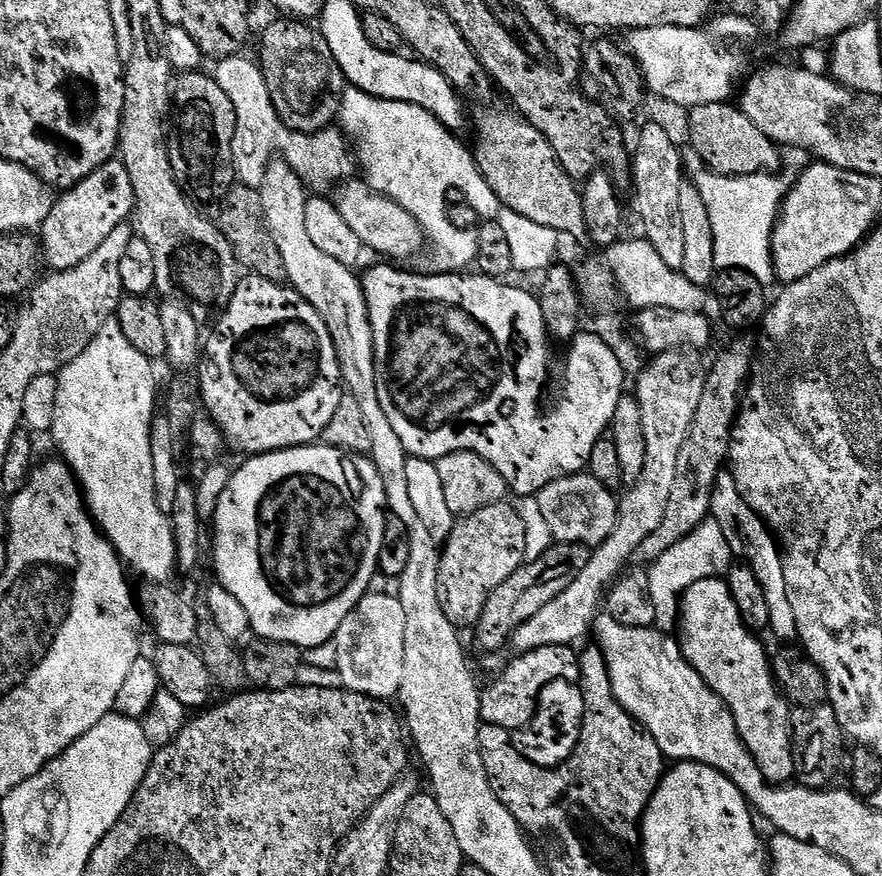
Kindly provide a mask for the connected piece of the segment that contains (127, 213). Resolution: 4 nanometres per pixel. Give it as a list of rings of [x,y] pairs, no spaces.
[[[113,158],[98,166],[94,174],[55,197],[50,214],[38,229],[43,263],[47,267],[49,264],[52,272],[65,272],[78,266],[78,262],[86,262],[86,258],[90,258],[90,254],[94,254],[94,250],[133,215],[135,207],[134,186],[123,162]]]

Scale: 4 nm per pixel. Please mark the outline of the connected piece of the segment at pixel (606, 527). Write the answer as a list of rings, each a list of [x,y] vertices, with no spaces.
[[[591,474],[563,476],[536,493],[538,510],[550,526],[553,541],[561,544],[595,546],[606,542],[616,525],[617,497],[613,489],[602,486]]]

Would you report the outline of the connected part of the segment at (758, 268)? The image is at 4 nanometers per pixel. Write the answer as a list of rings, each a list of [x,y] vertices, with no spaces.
[[[700,170],[697,174],[694,187],[698,194],[702,194],[702,202],[710,218],[717,269],[746,270],[754,274],[760,284],[768,286],[773,283],[772,230],[776,227],[780,205],[790,187],[789,181],[779,180],[778,177],[776,174],[722,176],[716,182],[720,184],[712,184],[713,173]]]

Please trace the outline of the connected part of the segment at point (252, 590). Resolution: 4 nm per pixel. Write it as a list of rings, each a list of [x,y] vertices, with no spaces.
[[[323,442],[310,444],[302,448],[284,448],[280,452],[265,452],[262,456],[254,456],[243,461],[240,469],[232,472],[230,482],[218,498],[216,515],[214,517],[214,555],[216,554],[215,579],[246,609],[246,614],[252,623],[251,631],[259,639],[273,640],[297,644],[302,650],[311,649],[319,644],[327,644],[333,639],[342,626],[346,614],[358,606],[363,596],[369,595],[373,587],[372,579],[377,579],[380,567],[380,551],[384,537],[384,522],[386,519],[386,490],[382,486],[382,478],[378,478],[378,470],[372,465],[371,459],[357,458],[355,455],[343,452],[337,448],[329,448]]]

